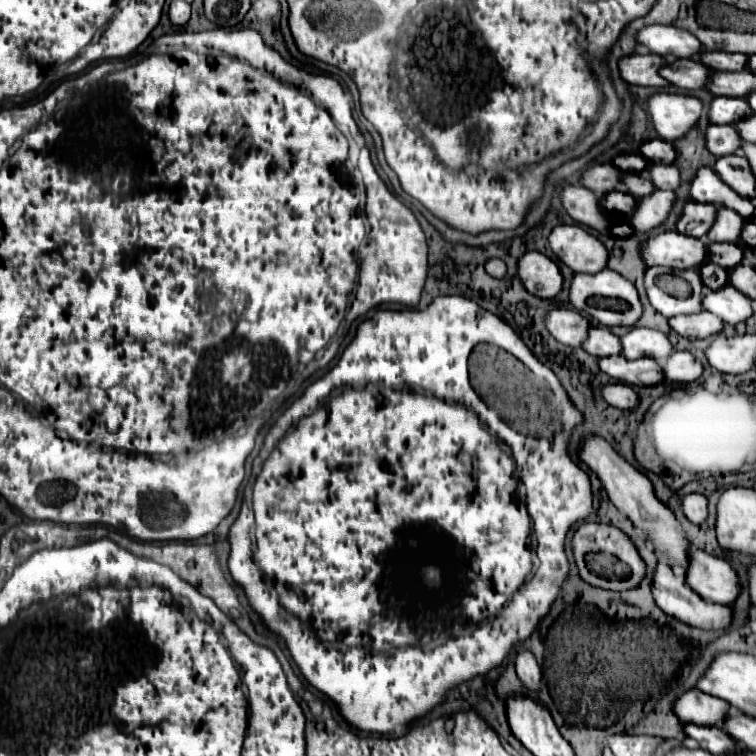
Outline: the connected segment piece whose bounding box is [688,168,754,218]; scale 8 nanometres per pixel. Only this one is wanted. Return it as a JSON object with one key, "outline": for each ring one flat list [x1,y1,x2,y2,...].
{"outline":[[710,168,696,170,696,174,688,186,688,194,696,202,724,204,724,206,736,210,744,218,750,218,754,212,752,202,748,198,742,198,736,192,732,192]]}

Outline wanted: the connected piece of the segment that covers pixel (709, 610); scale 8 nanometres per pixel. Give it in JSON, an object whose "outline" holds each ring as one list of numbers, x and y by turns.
{"outline":[[658,562,656,564,656,570,652,574,652,584,650,584,650,590,652,590,652,596,654,596,654,602,656,606,684,622,684,624,690,624,690,626,698,626,698,628,706,628,706,630,718,630,718,628,726,628,730,624,730,608,728,606,722,606,722,604,714,604,714,602,708,602,704,598,700,598,694,590,690,590,686,584,684,584,684,576,674,576,672,568,666,564,666,562]]}

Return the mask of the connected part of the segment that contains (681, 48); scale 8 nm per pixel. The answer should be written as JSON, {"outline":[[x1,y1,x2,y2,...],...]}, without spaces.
{"outline":[[662,24,642,26,636,42,662,58,692,58,700,52,700,42,690,32]]}

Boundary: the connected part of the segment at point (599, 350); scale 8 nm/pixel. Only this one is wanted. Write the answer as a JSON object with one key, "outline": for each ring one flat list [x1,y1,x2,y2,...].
{"outline":[[592,326,588,330,586,340,582,342,582,350,596,358,602,358,602,356,616,356,620,354,622,348,620,348,620,338,614,336,608,328]]}

